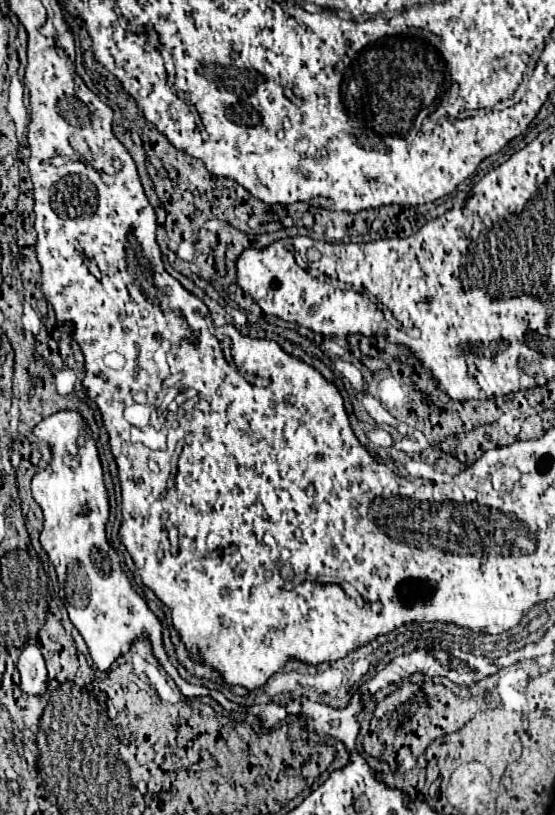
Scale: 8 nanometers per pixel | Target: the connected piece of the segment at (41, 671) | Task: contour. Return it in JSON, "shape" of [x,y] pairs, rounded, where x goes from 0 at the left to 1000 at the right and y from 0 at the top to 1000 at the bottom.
{"shape":[[[50,791],[32,809],[32,823],[36,823],[36,845],[50,853],[79,853],[83,848],[83,816],[79,806],[68,794]]]}

